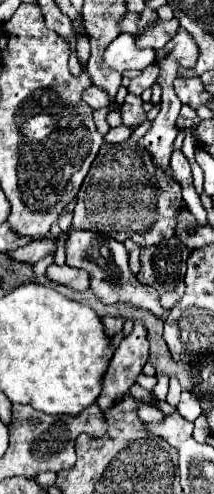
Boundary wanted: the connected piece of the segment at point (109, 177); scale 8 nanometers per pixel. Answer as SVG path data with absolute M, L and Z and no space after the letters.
M136 142L104 144L96 164L92 164L74 208L72 228L104 232L114 240L132 240L138 246L152 246L176 234L178 214L186 208L182 188L172 176L172 170L158 168L152 156Z

